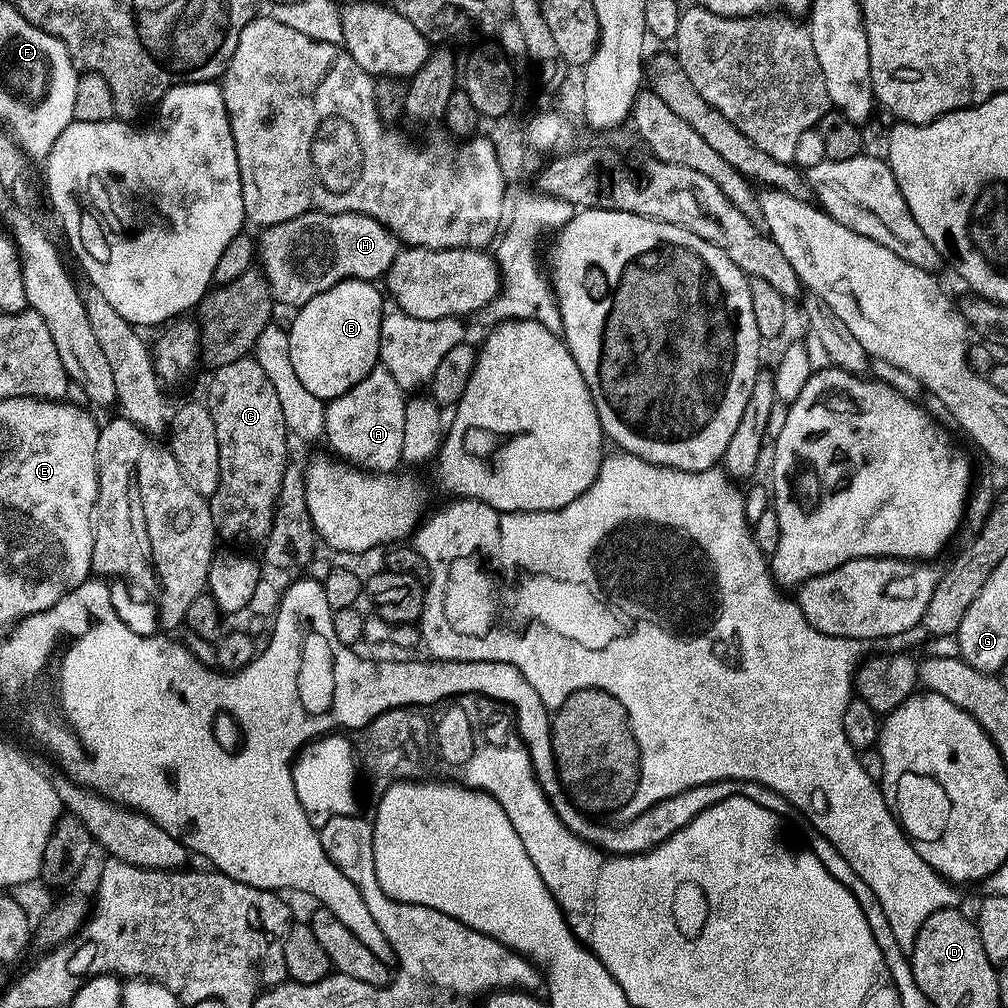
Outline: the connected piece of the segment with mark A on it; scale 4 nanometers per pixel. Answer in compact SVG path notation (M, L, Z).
M377 366L344 395L325 405L324 438L339 459L368 472L393 473L401 463L406 396L389 370Z

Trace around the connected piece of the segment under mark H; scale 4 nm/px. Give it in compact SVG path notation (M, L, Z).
M307 212L290 220L290 226L288 220L281 224L269 224L261 231L264 233L258 236L258 264L268 279L272 294L278 294L281 305L299 306L310 302L310 298L306 298L304 286L300 286L300 282L292 274L288 274L288 232L292 240L294 232L302 232L306 230L306 226L330 232L336 246L336 274L340 274L342 279L344 274L354 274L354 280L373 282L379 281L379 276L380 279L387 277L390 266L402 247L394 233L382 222L357 212Z

